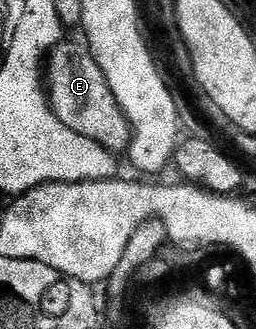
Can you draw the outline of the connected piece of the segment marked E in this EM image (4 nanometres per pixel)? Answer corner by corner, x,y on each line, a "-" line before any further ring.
63,39
48,54
44,65
44,88
50,105
55,115
72,131
84,135
84,139
100,143
100,147
115,155
125,154
130,147
130,120
124,115
120,103
116,103
116,95
112,95
104,71
100,71
96,59
90,54
90,46
78,41

